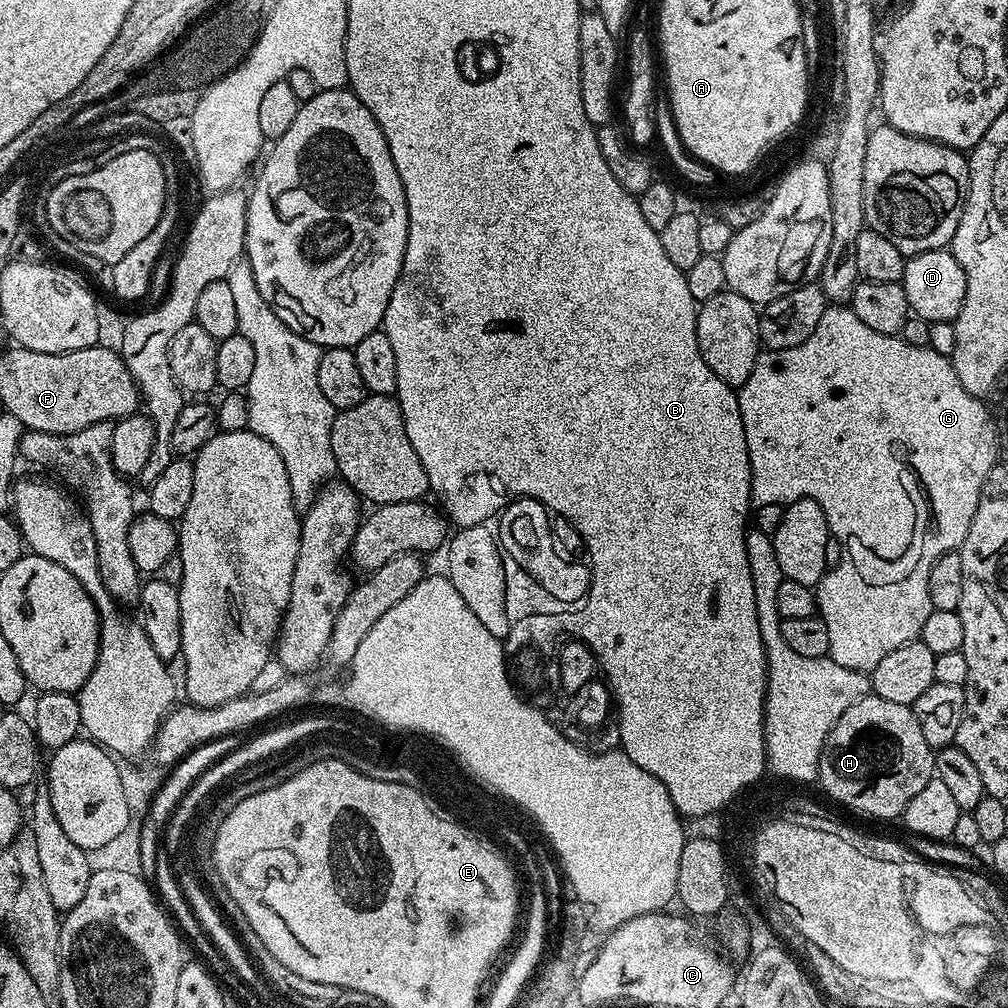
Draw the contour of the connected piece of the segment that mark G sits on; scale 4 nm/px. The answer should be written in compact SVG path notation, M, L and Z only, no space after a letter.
M851 306L825 307L818 326L814 326L814 334L810 334L810 338L806 338L802 346L790 346L790 350L761 351L756 358L754 370L750 370L750 378L746 378L746 382L738 390L738 395L752 471L753 505L787 506L795 500L813 500L818 502L818 506L822 506L829 533L843 544L841 564L825 571L814 588L818 615L824 619L826 631L830 633L828 656L838 662L838 666L846 666L846 670L870 674L878 666L878 662L882 662L882 658L890 654L890 650L898 650L898 646L919 637L926 618L934 610L928 597L930 570L940 556L957 551L970 530L974 510L978 510L982 486L990 470L998 462L996 427L989 405L981 397L971 396L962 386L962 382L958 382L958 374L954 374L954 366L949 357L938 354L930 347L910 346L910 342L906 342L899 334L891 336L878 334L878 330L870 330L870 326L866 326L866 322L861 322L858 314L854 314Z

